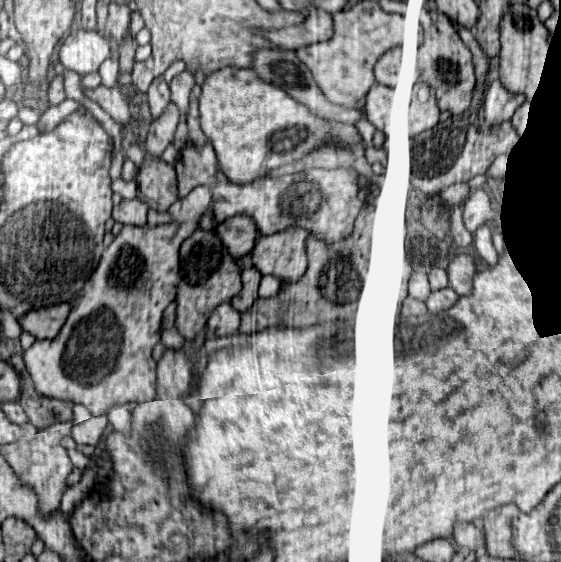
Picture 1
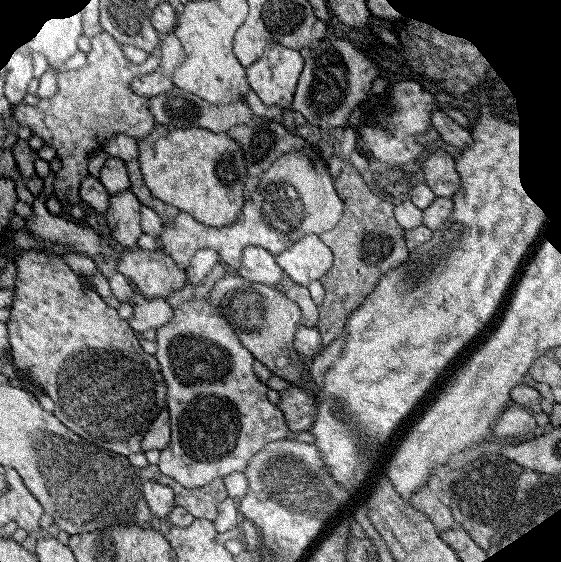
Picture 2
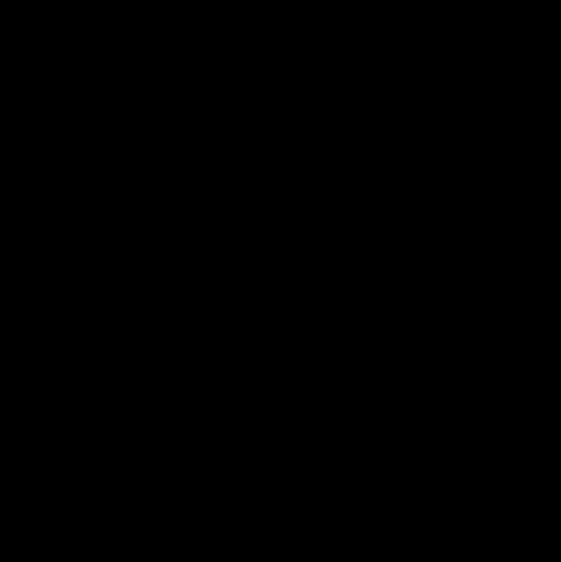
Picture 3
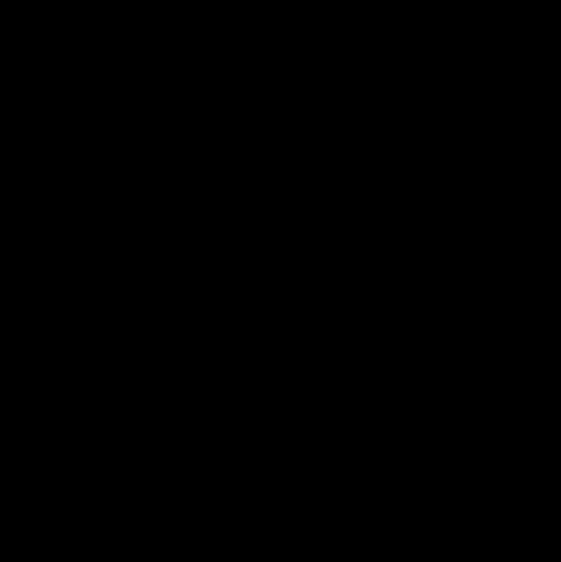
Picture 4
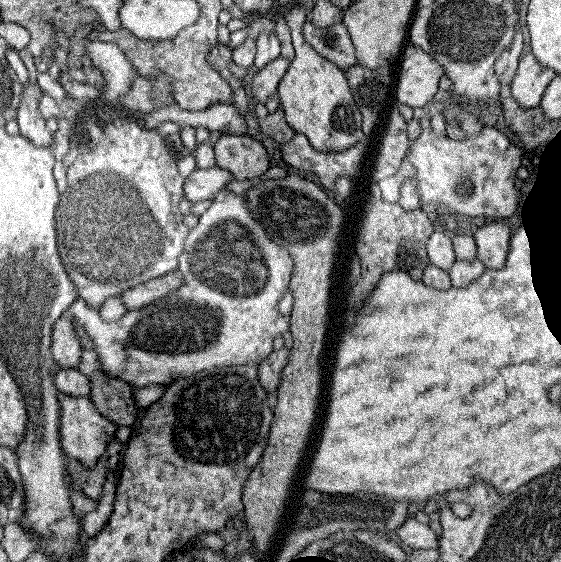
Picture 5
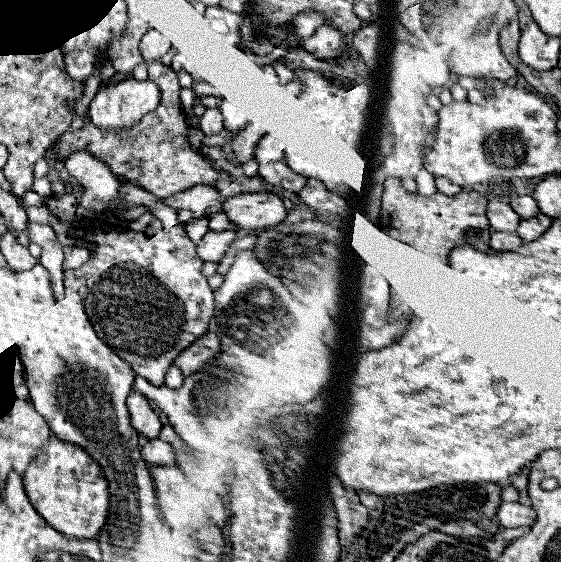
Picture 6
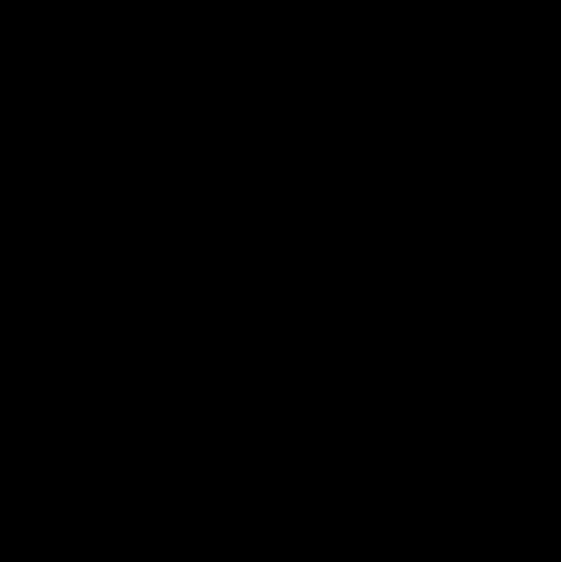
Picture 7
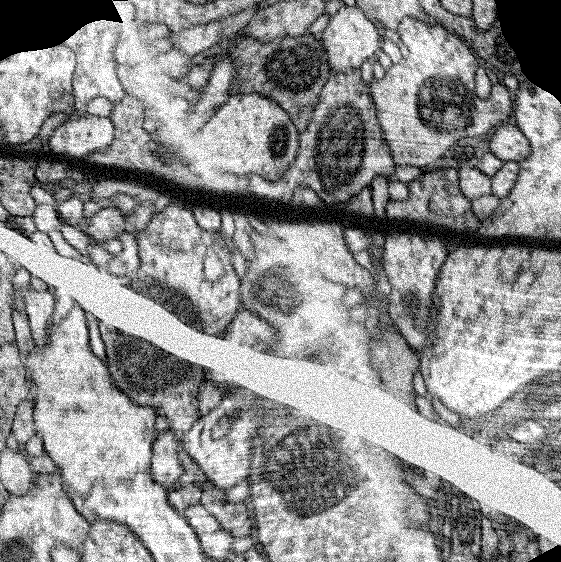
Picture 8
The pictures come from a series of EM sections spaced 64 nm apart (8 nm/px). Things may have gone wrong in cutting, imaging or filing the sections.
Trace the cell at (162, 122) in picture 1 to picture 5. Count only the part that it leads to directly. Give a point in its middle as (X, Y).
(266, 83)

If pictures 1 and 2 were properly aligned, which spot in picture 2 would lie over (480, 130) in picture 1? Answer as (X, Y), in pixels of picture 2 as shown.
(347, 31)

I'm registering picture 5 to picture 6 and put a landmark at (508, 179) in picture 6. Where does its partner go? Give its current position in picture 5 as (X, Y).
(456, 214)

